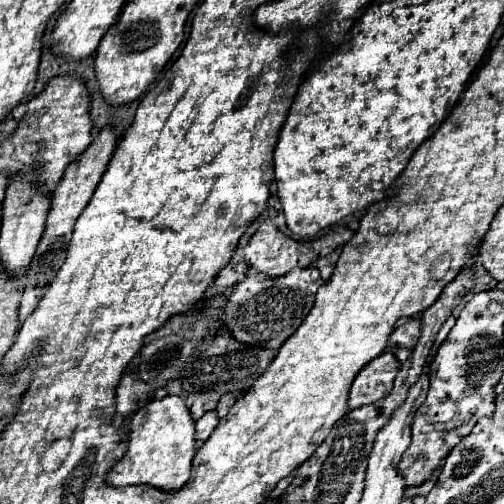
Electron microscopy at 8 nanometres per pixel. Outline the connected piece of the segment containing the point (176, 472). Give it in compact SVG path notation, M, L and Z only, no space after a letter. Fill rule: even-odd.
M165 396L143 406L129 420L129 450L109 472L107 480L113 486L147 484L163 492L177 492L191 474L191 460L195 456L195 420L179 396Z

